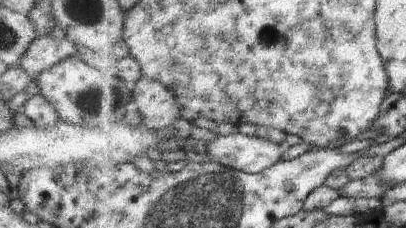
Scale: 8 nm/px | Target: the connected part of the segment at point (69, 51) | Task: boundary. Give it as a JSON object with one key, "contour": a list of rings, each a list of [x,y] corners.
{"contour":[[[50,34],[37,36],[25,48],[22,58],[18,59],[17,67],[31,76],[36,76],[66,57],[81,54],[83,53],[79,47],[65,39],[57,40]]]}

